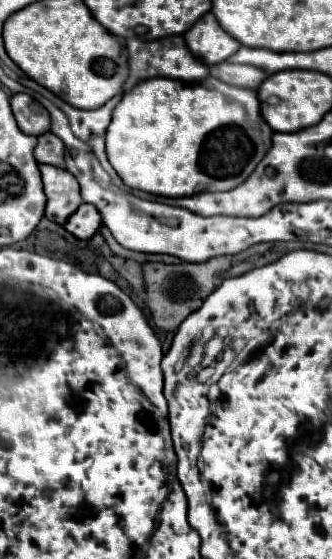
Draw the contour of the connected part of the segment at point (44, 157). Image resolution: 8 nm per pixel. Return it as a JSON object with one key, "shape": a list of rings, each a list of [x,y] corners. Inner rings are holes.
{"shape":[[[45,132],[37,138],[37,146],[33,150],[33,156],[39,164],[51,164],[51,166],[59,166],[63,164],[63,142],[51,134],[51,132]]]}

